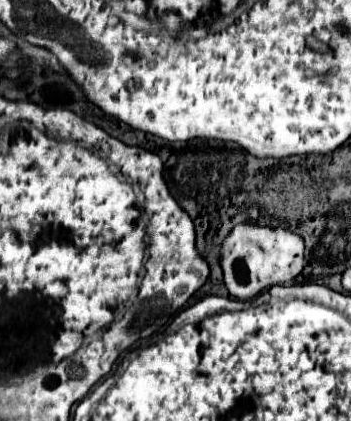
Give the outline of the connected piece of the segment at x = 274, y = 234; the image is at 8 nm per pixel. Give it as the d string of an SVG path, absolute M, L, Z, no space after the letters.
M237 225L221 245L221 267L225 285L235 299L251 299L263 289L293 281L303 269L303 239L285 229Z

